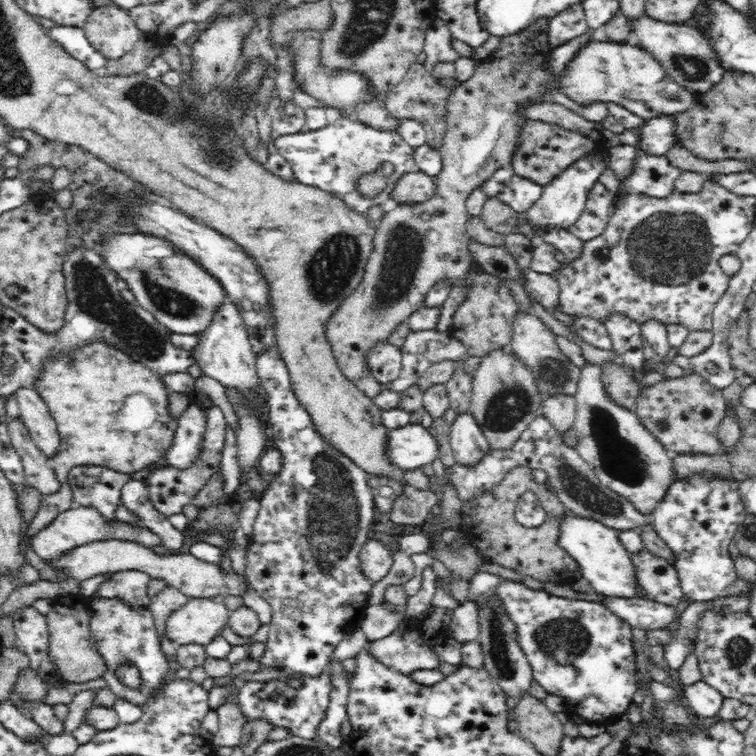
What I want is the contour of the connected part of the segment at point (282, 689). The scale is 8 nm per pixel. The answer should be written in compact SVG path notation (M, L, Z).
M292 673L292 676L301 678L302 684L299 688L292 688L286 679L260 683L250 681L240 683L240 692L238 692L238 707L241 714L248 720L263 718L266 722L271 722L278 728L288 728L291 734L304 738L306 740L317 739L318 725L330 704L330 674L324 673L317 678L306 677Z

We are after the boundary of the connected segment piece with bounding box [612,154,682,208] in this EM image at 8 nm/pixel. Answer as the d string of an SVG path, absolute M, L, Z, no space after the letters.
M638 154L635 172L620 185L612 207L616 208L615 204L620 202L626 194L646 194L655 198L667 198L675 192L675 183L680 178L680 174L682 174L682 170L670 165L670 161L665 155L654 157Z

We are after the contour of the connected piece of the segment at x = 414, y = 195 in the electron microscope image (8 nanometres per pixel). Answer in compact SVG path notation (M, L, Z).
M420 170L398 178L392 199L397 203L420 203L430 200L438 192L438 179Z

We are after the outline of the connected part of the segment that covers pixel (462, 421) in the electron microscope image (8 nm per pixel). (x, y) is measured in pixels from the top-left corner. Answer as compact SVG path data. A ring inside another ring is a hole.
M462 411L450 430L450 452L456 463L476 463L490 450L487 436L470 411Z

